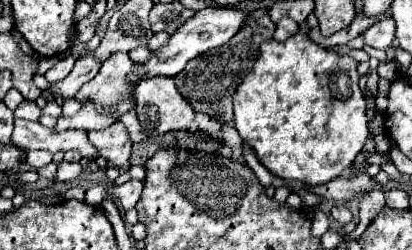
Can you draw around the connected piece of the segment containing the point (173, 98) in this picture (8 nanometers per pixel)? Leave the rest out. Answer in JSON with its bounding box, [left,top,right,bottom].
[136,77,194,133]

